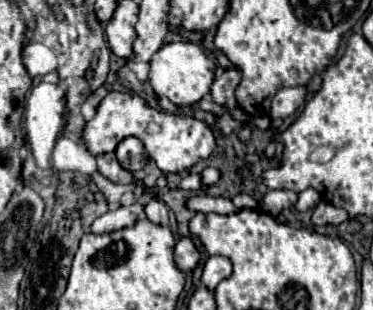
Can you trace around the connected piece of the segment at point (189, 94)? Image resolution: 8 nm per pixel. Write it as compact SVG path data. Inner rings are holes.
M172 42L164 44L150 60L150 74L148 82L152 90L162 98L168 98L176 106L190 106L202 100L210 92L210 86L214 82L214 70L216 64L206 56L204 48L200 44L192 42Z

